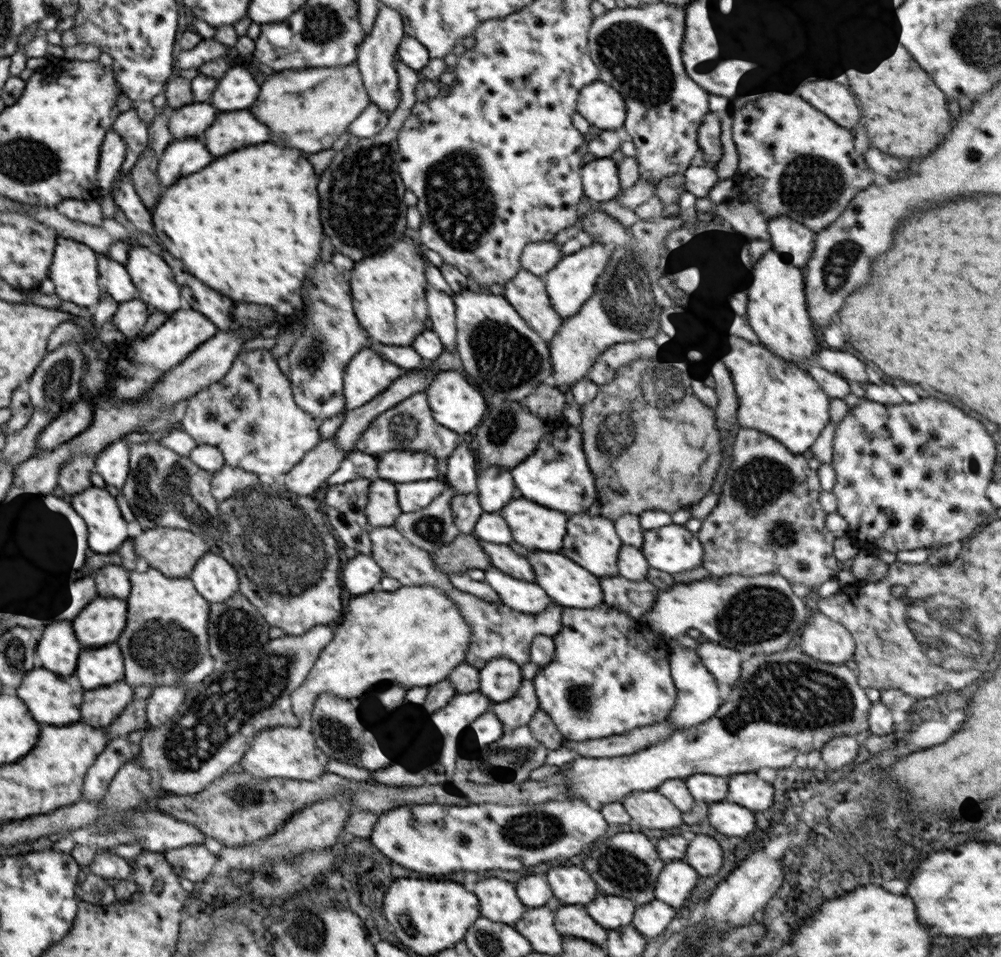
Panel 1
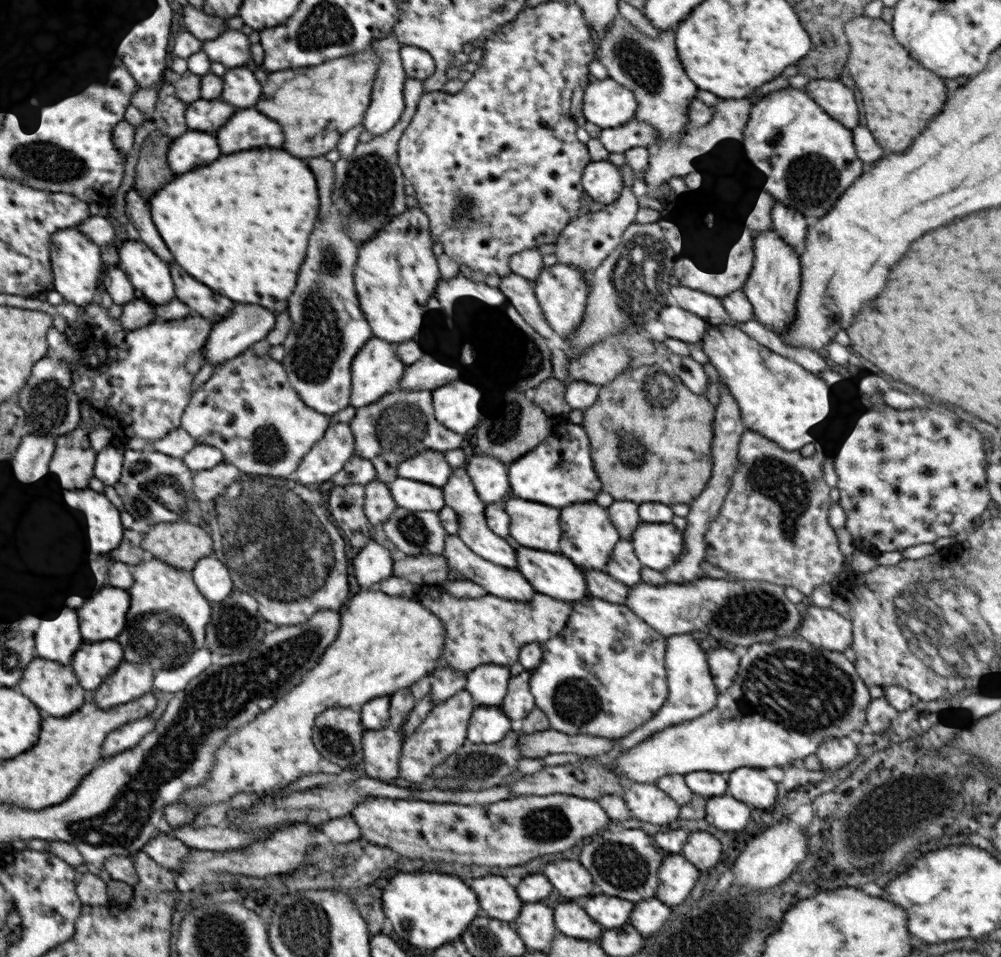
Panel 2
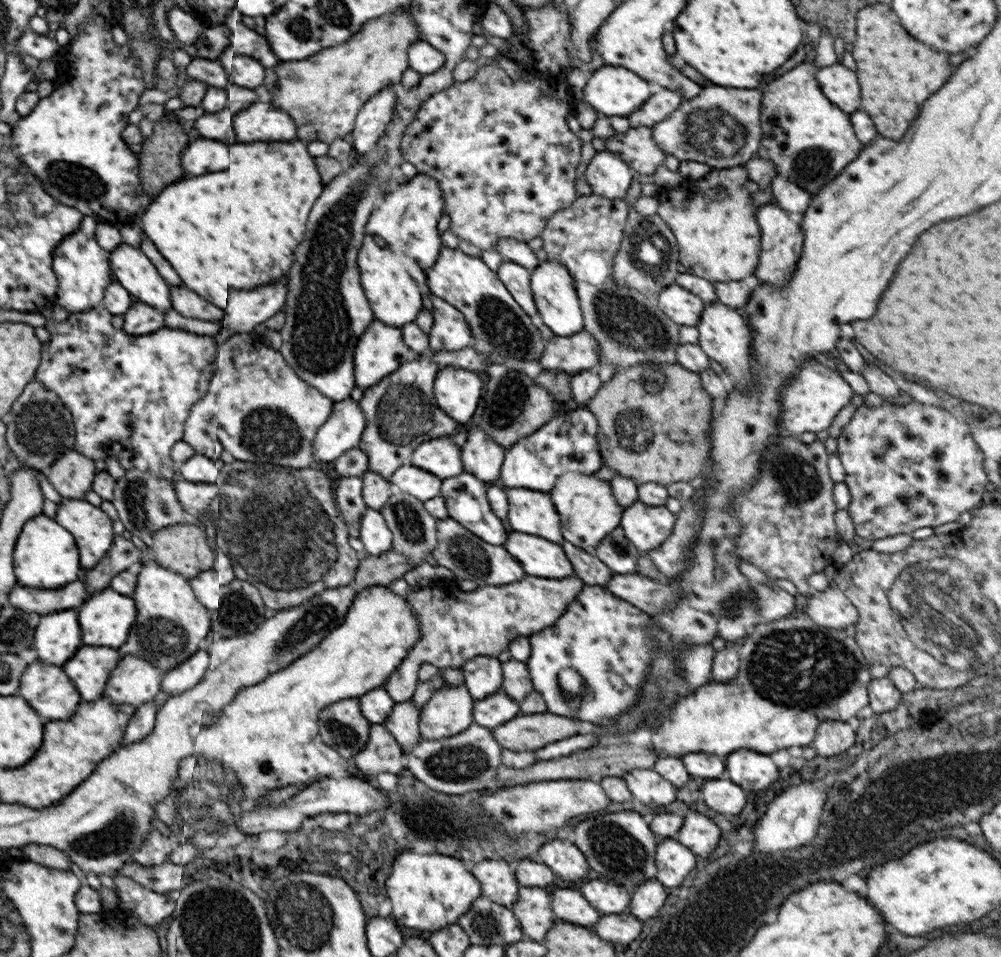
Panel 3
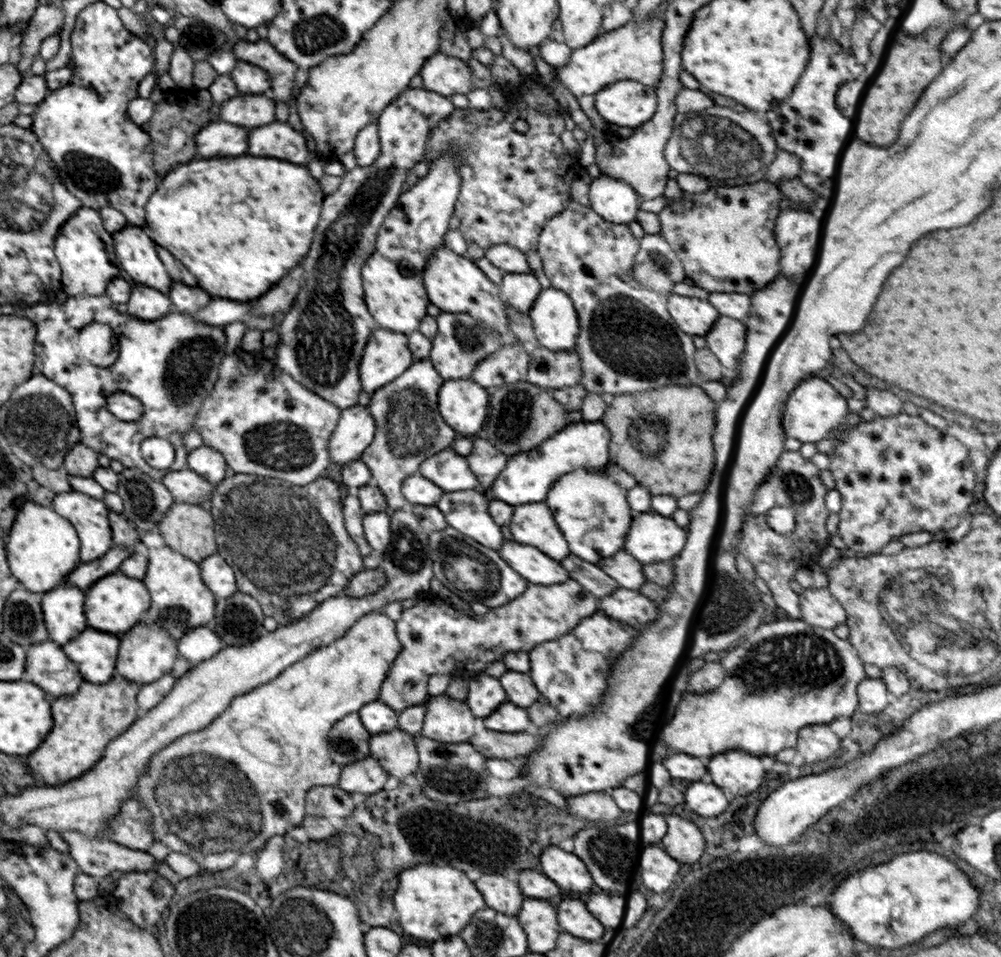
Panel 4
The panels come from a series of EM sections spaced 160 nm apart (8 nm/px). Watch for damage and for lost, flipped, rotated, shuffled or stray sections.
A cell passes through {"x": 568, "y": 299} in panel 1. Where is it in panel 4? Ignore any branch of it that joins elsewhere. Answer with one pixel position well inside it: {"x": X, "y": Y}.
{"x": 554, "y": 316}

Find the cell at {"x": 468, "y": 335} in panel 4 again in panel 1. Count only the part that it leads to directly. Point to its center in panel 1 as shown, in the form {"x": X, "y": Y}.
{"x": 441, "y": 308}

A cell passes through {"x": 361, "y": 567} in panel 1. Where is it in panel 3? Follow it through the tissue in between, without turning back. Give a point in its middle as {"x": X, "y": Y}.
{"x": 375, "y": 535}

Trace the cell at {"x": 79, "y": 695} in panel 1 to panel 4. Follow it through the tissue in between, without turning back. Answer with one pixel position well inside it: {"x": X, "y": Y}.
{"x": 47, "y": 666}

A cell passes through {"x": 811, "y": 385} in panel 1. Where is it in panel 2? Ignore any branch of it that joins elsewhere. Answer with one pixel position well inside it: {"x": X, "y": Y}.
{"x": 780, "y": 399}

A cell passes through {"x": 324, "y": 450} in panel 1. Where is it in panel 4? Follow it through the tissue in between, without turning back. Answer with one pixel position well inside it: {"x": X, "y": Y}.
{"x": 355, "y": 429}

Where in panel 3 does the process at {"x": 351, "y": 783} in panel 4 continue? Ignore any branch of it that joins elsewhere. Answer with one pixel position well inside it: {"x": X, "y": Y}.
{"x": 383, "y": 754}

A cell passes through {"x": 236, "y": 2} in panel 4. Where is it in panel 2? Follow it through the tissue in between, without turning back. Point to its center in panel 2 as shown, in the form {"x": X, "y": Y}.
{"x": 273, "y": 1}

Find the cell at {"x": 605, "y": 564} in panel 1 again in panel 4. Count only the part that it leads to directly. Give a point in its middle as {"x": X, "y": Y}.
{"x": 593, "y": 512}

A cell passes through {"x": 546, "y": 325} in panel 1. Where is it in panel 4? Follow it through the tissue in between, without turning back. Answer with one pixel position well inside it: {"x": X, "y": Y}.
{"x": 520, "y": 290}

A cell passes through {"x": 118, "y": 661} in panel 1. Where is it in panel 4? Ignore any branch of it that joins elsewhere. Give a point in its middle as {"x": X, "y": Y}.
{"x": 95, "y": 653}

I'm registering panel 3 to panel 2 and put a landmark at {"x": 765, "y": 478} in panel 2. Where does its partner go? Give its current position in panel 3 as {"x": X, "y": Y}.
{"x": 766, "y": 466}

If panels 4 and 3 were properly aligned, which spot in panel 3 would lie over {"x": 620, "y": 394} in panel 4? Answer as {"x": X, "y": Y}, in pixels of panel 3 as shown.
{"x": 612, "y": 379}

